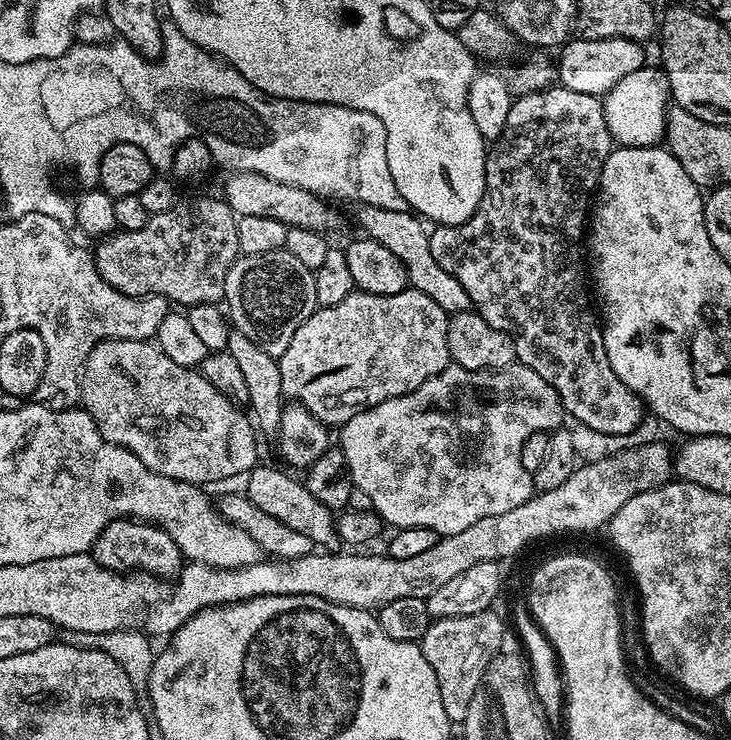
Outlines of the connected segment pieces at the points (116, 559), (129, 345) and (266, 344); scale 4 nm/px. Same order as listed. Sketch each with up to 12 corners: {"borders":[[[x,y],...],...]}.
{"borders":[[[115,520],[90,549],[104,568],[175,578],[186,561],[154,524]],[[104,340],[78,399],[106,442],[209,486],[257,467],[245,409],[155,343]],[[294,254],[241,255],[226,274],[231,327],[280,357],[316,312]]]}

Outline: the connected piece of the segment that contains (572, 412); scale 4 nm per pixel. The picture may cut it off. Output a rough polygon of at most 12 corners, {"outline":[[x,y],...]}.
{"outline":[[517,95],[434,262],[577,425],[646,405],[606,358],[586,225],[604,101]]}

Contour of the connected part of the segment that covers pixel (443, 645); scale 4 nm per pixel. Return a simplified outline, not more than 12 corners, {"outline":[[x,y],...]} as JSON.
{"outline":[[496,610],[433,620],[418,643],[449,720],[501,655]]}

